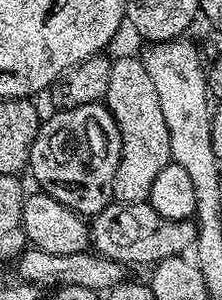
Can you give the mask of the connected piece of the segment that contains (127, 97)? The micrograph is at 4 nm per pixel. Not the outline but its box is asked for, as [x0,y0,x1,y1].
[105,55,172,204]

